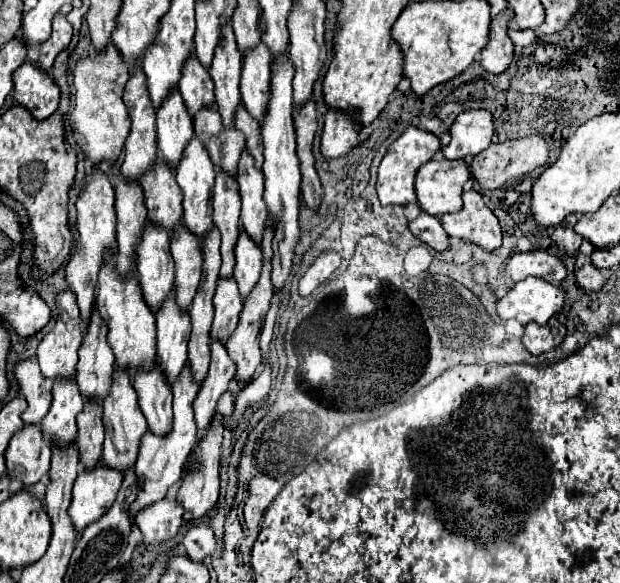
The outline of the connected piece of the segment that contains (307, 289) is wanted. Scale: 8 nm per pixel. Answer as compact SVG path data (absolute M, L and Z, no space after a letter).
M329 250L325 254L321 254L311 266L309 270L303 274L301 282L299 282L299 294L301 296L311 296L323 282L327 282L331 278L331 274L339 268L341 264L341 254L335 250Z

